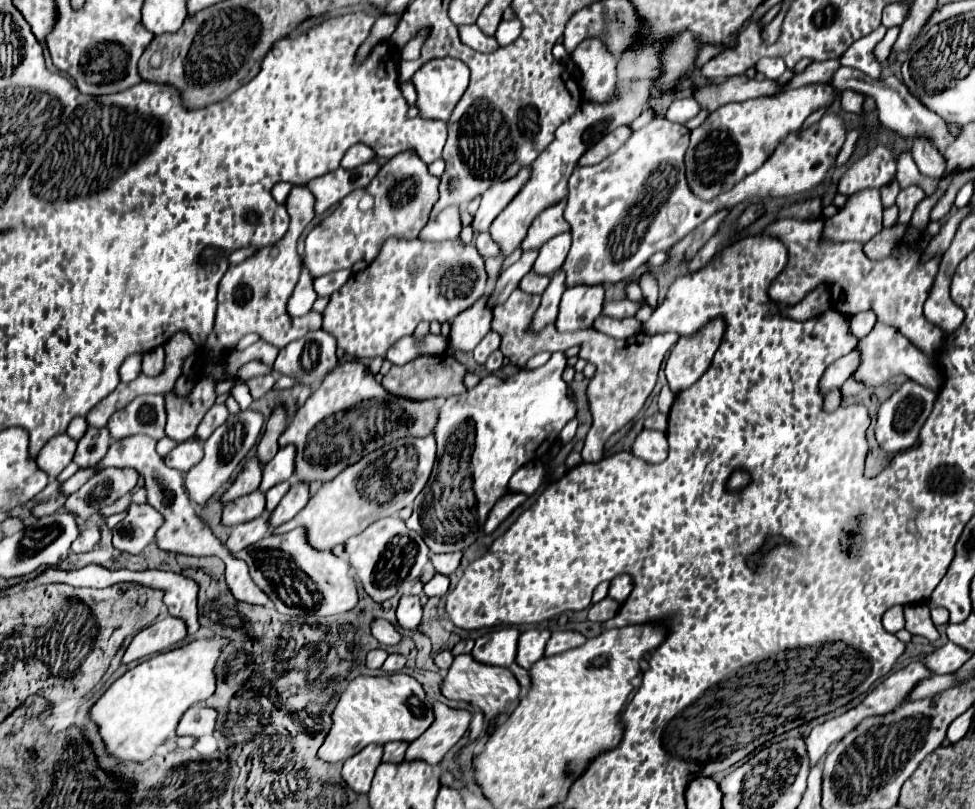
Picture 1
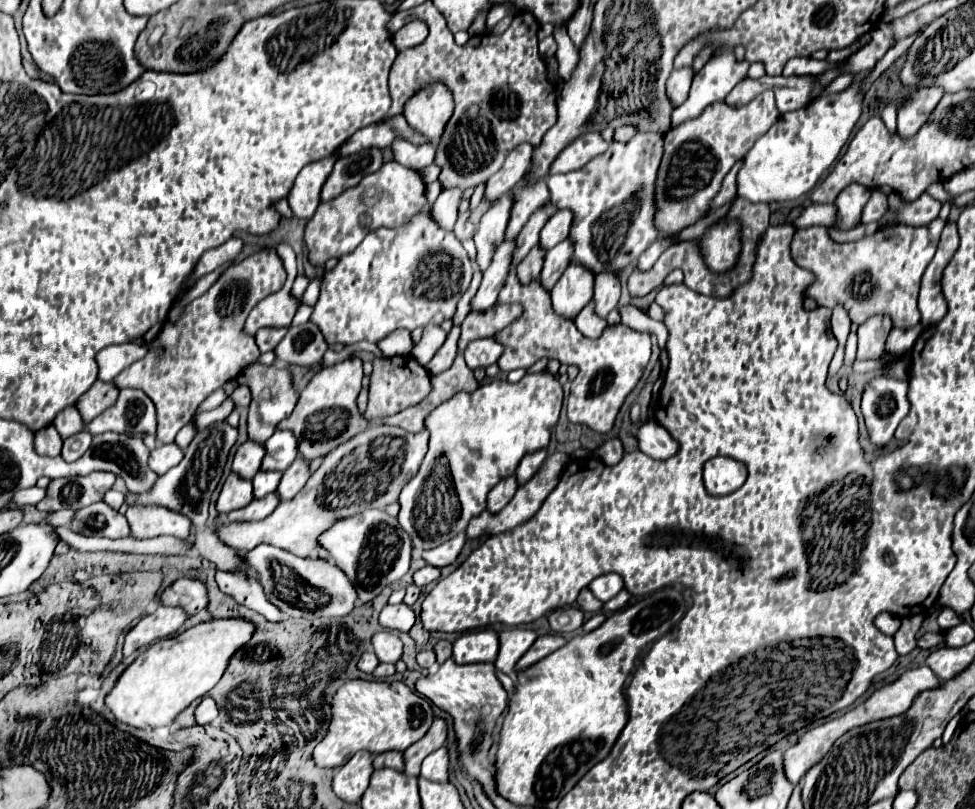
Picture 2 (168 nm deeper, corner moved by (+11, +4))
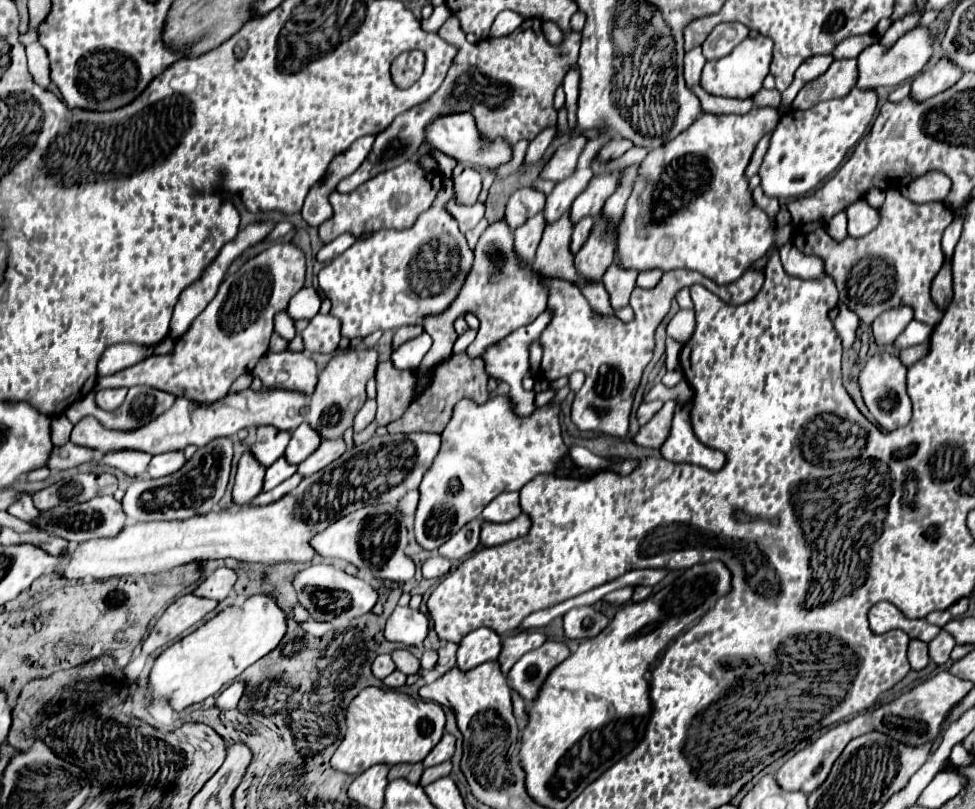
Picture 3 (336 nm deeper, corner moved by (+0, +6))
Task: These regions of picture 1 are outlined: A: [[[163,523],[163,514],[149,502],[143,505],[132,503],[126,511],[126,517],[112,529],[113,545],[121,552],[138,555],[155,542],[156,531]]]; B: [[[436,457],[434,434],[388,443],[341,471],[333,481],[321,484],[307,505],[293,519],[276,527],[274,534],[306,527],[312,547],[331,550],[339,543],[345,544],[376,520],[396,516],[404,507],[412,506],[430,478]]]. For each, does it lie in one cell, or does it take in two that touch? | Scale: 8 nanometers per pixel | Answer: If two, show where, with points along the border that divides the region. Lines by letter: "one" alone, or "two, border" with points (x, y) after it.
A: one
B: one

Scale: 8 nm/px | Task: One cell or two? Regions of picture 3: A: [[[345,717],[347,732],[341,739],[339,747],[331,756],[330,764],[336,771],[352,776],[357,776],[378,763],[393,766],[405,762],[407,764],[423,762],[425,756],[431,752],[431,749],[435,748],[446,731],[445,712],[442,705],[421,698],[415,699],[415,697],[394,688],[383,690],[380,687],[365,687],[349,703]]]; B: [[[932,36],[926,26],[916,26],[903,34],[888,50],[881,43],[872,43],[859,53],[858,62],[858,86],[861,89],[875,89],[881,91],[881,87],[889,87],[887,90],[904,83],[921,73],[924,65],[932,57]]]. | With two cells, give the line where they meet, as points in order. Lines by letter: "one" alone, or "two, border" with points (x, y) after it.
A: one
B: one

